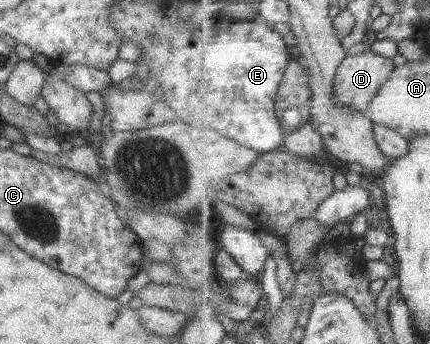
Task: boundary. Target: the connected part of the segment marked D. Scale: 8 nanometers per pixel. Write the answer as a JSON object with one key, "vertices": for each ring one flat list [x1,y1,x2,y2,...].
{"vertices":[[367,48,360,54,348,56,341,67,340,75,336,78,336,95,348,109,355,109,361,113,371,108,371,102,383,87,392,79,396,71,393,58,383,57,379,53]]}

